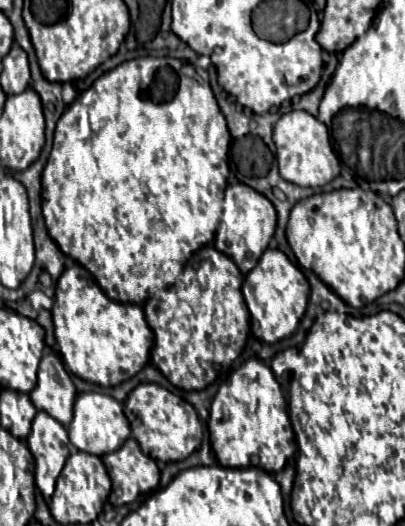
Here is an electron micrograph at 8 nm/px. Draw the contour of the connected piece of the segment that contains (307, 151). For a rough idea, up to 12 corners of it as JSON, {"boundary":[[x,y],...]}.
{"boundary":[[304,110],[274,126],[280,176],[324,186],[340,174],[326,124]]}

